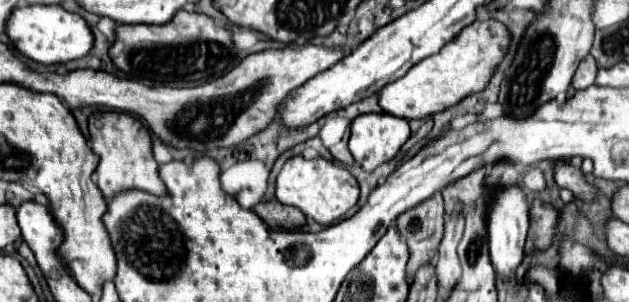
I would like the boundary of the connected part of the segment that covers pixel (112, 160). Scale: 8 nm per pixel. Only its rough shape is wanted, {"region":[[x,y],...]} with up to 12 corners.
{"region":[[89,117],[97,187],[167,195],[139,119]]}

